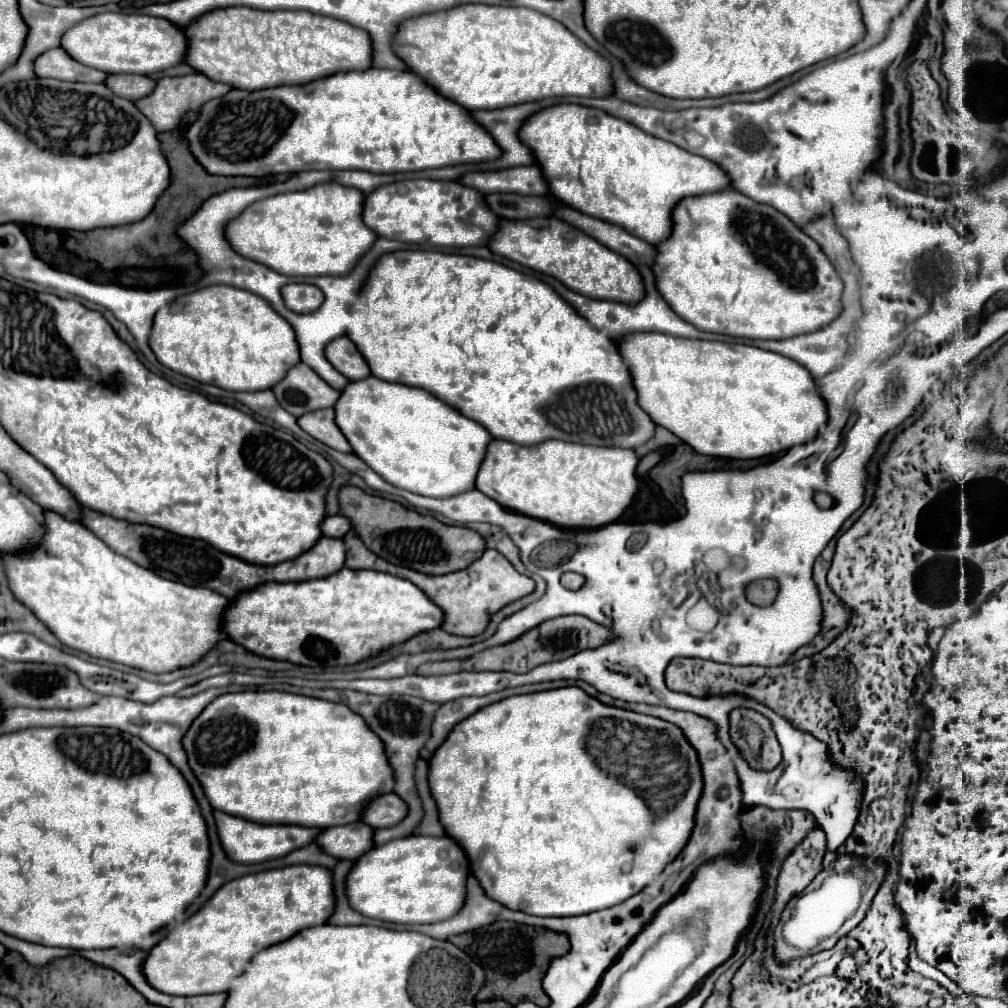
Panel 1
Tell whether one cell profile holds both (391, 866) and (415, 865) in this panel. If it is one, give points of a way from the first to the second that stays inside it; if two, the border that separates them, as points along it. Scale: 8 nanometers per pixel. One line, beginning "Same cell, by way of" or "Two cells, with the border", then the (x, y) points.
Same cell, by way of (403, 872)

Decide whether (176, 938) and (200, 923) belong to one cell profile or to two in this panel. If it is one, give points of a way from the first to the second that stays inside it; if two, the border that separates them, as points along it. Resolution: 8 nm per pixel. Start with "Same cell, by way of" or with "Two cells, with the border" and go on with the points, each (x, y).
Same cell, by way of (186, 926)

